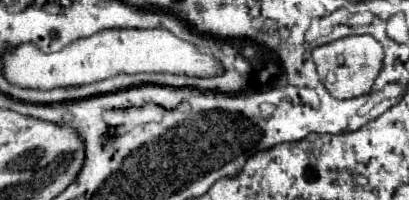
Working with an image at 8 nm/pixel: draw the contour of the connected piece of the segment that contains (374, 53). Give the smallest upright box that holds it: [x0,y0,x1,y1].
[312,35,384,99]

